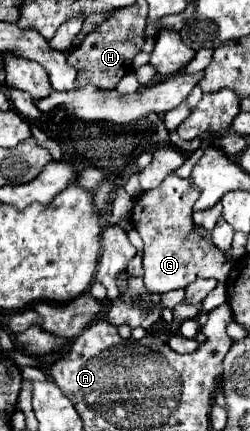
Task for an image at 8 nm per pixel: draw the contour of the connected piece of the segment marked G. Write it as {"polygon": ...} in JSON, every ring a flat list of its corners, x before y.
{"polygon":[[171,172,161,182,161,186,143,192,139,198,133,198,131,222,145,242,143,282,145,282,145,288,153,294,185,288,197,276,215,278,219,282,225,282,229,276,231,264,225,260,223,252,215,248,209,238,201,238,199,234,191,232,195,228,191,214,193,214,193,204,197,198,199,198,199,192,193,190,191,182,187,178,179,178,175,172]]}

